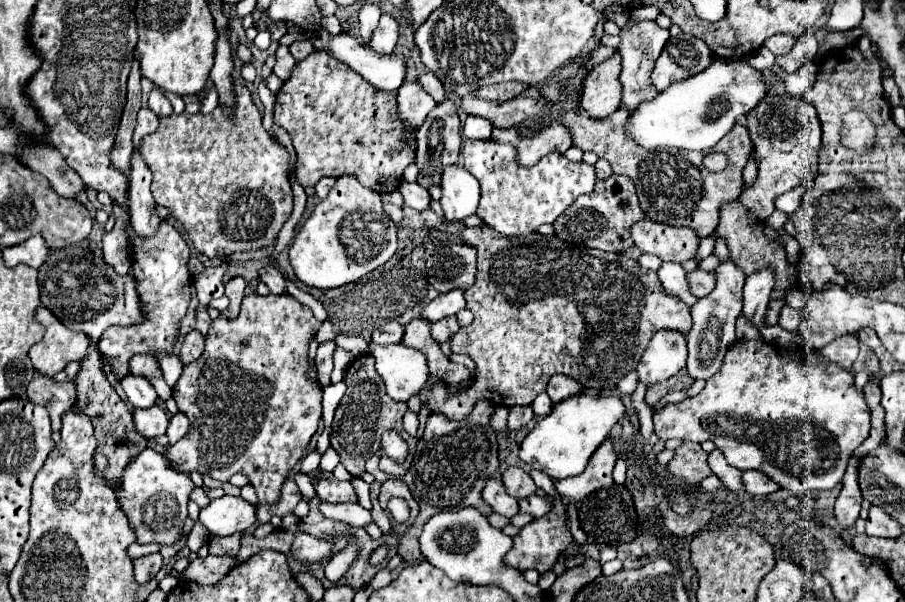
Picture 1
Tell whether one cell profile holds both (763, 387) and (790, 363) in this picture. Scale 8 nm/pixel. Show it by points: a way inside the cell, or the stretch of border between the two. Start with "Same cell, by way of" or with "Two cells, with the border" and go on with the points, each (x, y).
Same cell, by way of (785, 387)

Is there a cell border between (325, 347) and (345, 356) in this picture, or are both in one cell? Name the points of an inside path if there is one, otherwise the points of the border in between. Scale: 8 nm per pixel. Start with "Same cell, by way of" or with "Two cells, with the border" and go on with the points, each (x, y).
Two cells, with the border (331, 384), (331, 374), (334, 369), (333, 355), (337, 347)

